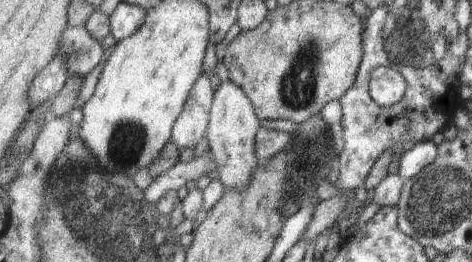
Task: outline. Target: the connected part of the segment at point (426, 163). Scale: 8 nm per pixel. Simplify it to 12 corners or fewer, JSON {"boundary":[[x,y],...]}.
{"boundary":[[418,143],[399,160],[405,180],[417,177],[439,157],[440,146]]}

